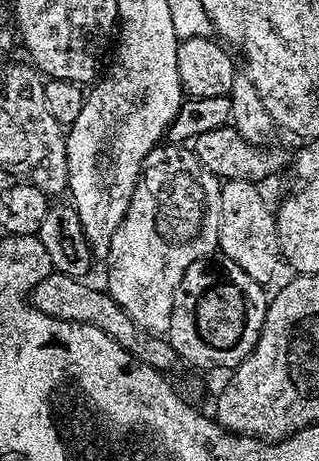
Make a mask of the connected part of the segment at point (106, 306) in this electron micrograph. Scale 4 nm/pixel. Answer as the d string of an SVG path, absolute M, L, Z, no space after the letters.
M50 272L45 278L39 280L31 288L31 305L39 312L43 312L52 318L67 320L68 322L82 322L88 326L94 326L102 330L107 336L114 338L124 350L129 351L142 366L150 366L162 372L170 372L179 366L177 353L171 348L171 344L164 337L156 334L148 334L104 289L96 290L88 286L88 281L72 278L66 274Z

